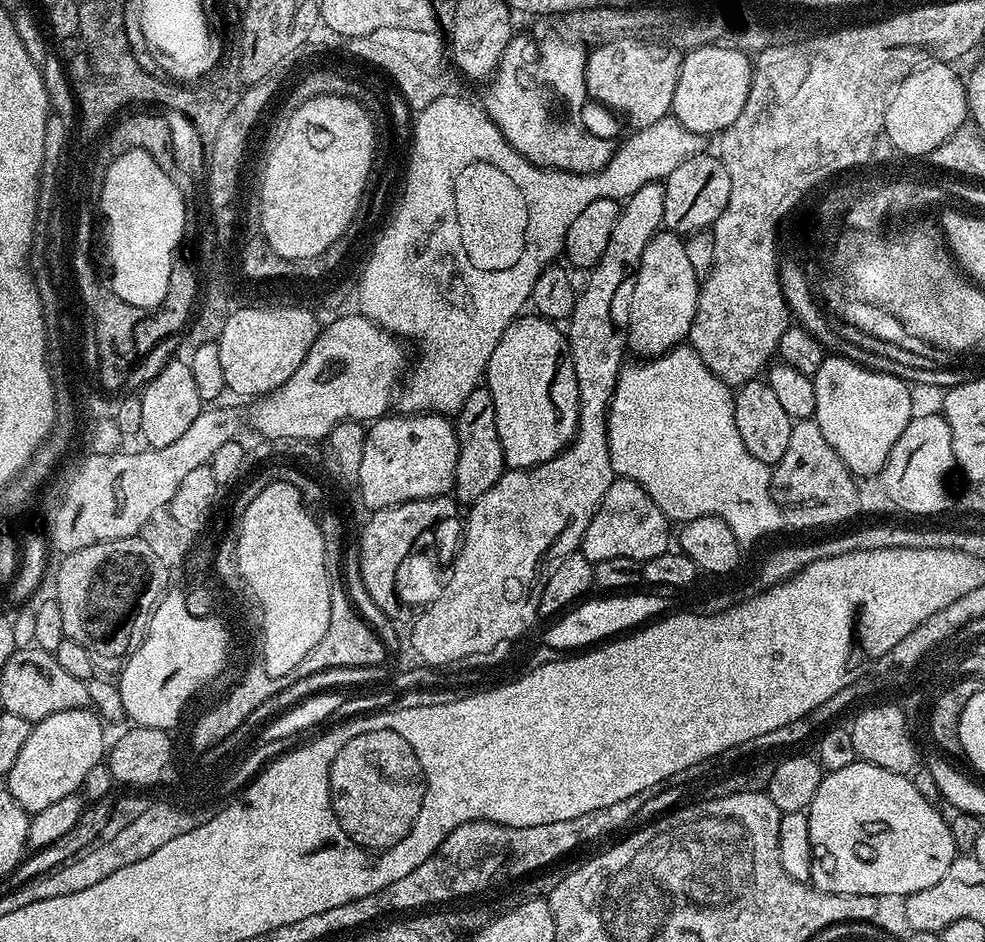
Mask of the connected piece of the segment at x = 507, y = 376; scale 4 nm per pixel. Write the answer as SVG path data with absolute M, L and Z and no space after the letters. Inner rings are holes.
M521 314L517 316L514 322L510 322L510 326L506 326L502 338L498 338L498 346L494 346L494 354L490 354L490 358L488 359L486 387L490 395L494 398L494 422L498 426L498 442L502 442L504 462L509 469L533 468L539 464L550 462L559 452L564 451L564 449L576 438L576 427L578 426L578 418L580 417L578 378L574 374L574 362L572 361L572 355L568 349L568 337L561 329L559 332L556 328L559 327L557 327L553 321L544 319L543 316Z

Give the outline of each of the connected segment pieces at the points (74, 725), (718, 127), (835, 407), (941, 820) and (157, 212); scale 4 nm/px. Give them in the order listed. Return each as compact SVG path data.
M88 708L62 710L58 714L50 714L45 720L35 721L6 777L7 790L18 806L31 814L46 810L46 806L58 802L58 798L77 795L86 774L105 759L104 730L100 716Z
M714 43L685 51L680 61L678 86L674 86L671 115L676 116L686 130L705 138L711 137L711 132L723 132L734 118L738 118L738 114L742 114L742 106L746 106L753 67L749 53L733 46Z
M844 354L829 355L812 377L816 415L814 417L826 442L834 446L838 458L856 478L875 477L882 470L894 442L912 421L913 389L890 374L871 372Z
M862 759L855 760L850 766L845 766L843 770L821 775L820 785L814 794L812 803L808 805L808 821L810 822L810 846L812 847L812 878L811 885L820 892L829 892L835 896L849 896L850 894L898 894L906 897L914 894L918 890L926 890L926 886L934 886L950 870L950 866L955 862L958 855L954 838L951 837L949 821L939 812L937 805L918 794L918 789L914 782L902 772L891 772L882 770L882 766L874 766L870 762Z
M131 148L113 155L112 165L103 169L104 185L100 188L100 208L108 219L107 259L118 268L115 296L122 298L130 306L154 309L166 298L170 286L172 261L171 248L176 244L178 222L186 215L182 204L186 198L180 193L180 184L172 181L172 176L156 164L155 158L141 148Z

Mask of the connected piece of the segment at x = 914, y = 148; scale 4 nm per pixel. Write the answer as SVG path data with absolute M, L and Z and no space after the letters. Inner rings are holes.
M948 62L925 63L892 89L886 106L883 135L897 153L927 157L969 119L966 84L961 77L960 80L956 77L952 68L955 67Z

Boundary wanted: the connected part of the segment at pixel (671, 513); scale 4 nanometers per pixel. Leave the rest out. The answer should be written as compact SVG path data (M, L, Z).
M677 346L664 352L660 356L641 359L640 364L625 363L620 370L620 377L616 383L616 389L612 395L612 401L608 407L608 449L610 450L610 466L613 473L619 479L633 480L654 498L657 506L664 511L669 521L685 522L696 519L702 515L717 516L730 530L734 532L740 542L746 540L760 540L771 532L776 532L784 524L784 515L772 497L772 473L769 465L763 464L750 450L746 450L746 444L742 442L742 434L738 434L738 426L734 422L734 392L729 385L720 381L715 374L706 367L702 358L691 346Z

